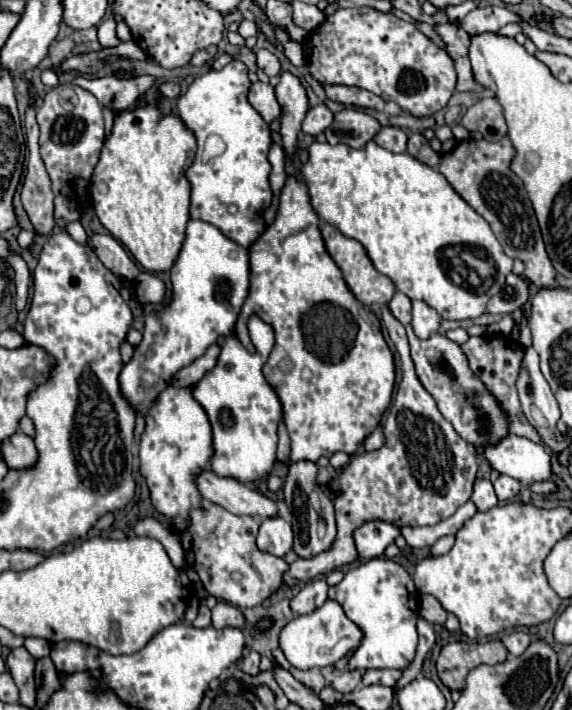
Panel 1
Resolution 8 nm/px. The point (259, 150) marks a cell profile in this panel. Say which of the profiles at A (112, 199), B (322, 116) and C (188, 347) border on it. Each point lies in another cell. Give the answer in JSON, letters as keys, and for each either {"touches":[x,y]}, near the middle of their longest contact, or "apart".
{"A":{"touches":[192,161]},"B":"apart","C":{"touches":[220,230]}}

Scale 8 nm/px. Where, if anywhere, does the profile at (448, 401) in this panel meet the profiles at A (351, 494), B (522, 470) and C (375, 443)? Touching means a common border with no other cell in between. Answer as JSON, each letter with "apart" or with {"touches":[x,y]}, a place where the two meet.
{"A":{"touches":[432,396]},"B":{"touches":[494,444]},"C":"apart"}

